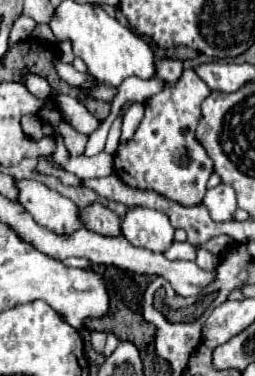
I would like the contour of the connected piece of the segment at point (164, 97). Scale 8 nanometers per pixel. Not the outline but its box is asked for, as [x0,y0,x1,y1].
[114,70,214,206]

